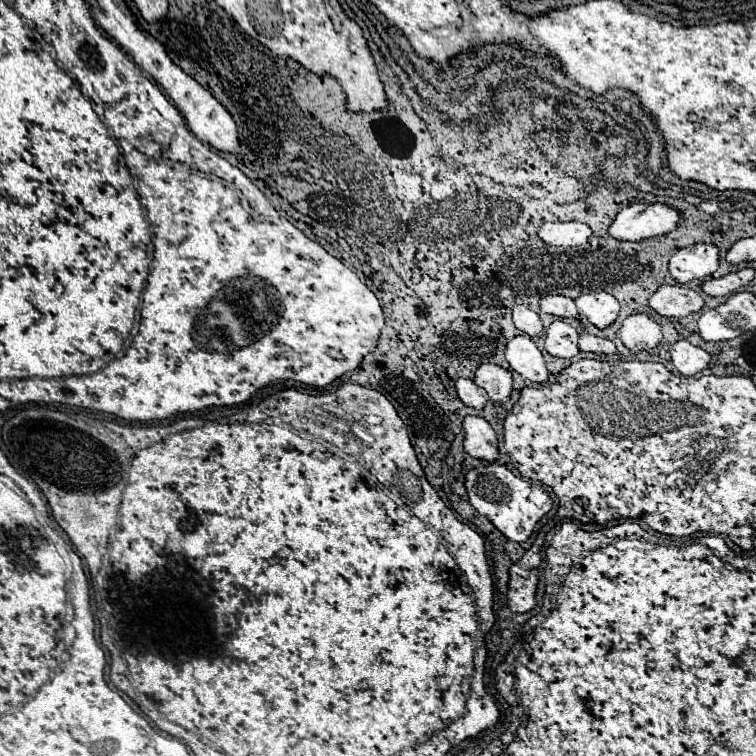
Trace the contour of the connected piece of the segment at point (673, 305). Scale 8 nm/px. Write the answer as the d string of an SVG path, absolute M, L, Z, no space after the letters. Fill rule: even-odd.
M663 284L657 288L657 292L651 296L649 306L667 318L681 318L693 312L699 312L705 306L705 300L699 292L685 288L681 284Z

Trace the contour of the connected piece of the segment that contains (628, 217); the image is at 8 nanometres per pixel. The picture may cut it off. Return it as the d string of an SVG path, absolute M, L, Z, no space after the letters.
M665 202L653 204L629 204L621 208L613 224L609 226L609 234L617 240L643 240L659 234L673 232L681 222L679 210L667 206Z

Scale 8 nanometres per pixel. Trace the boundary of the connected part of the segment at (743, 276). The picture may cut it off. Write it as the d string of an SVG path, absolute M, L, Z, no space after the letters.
M741 268L737 272L729 272L721 278L709 278L703 282L703 292L709 296L729 296L737 290L741 290L751 278L755 270L753 268Z

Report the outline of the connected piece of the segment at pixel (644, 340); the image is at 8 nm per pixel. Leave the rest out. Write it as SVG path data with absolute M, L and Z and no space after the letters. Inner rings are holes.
M645 312L631 314L621 324L621 340L631 352L651 350L661 342L661 326Z

